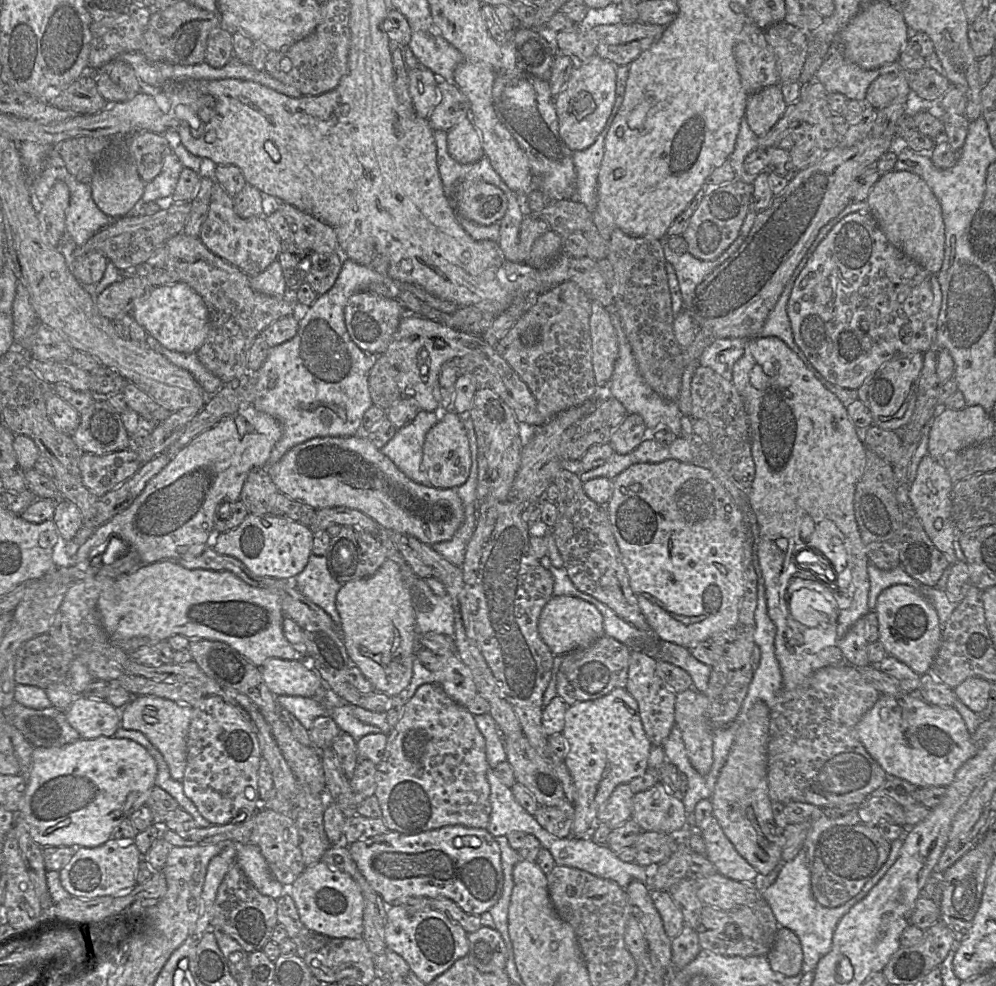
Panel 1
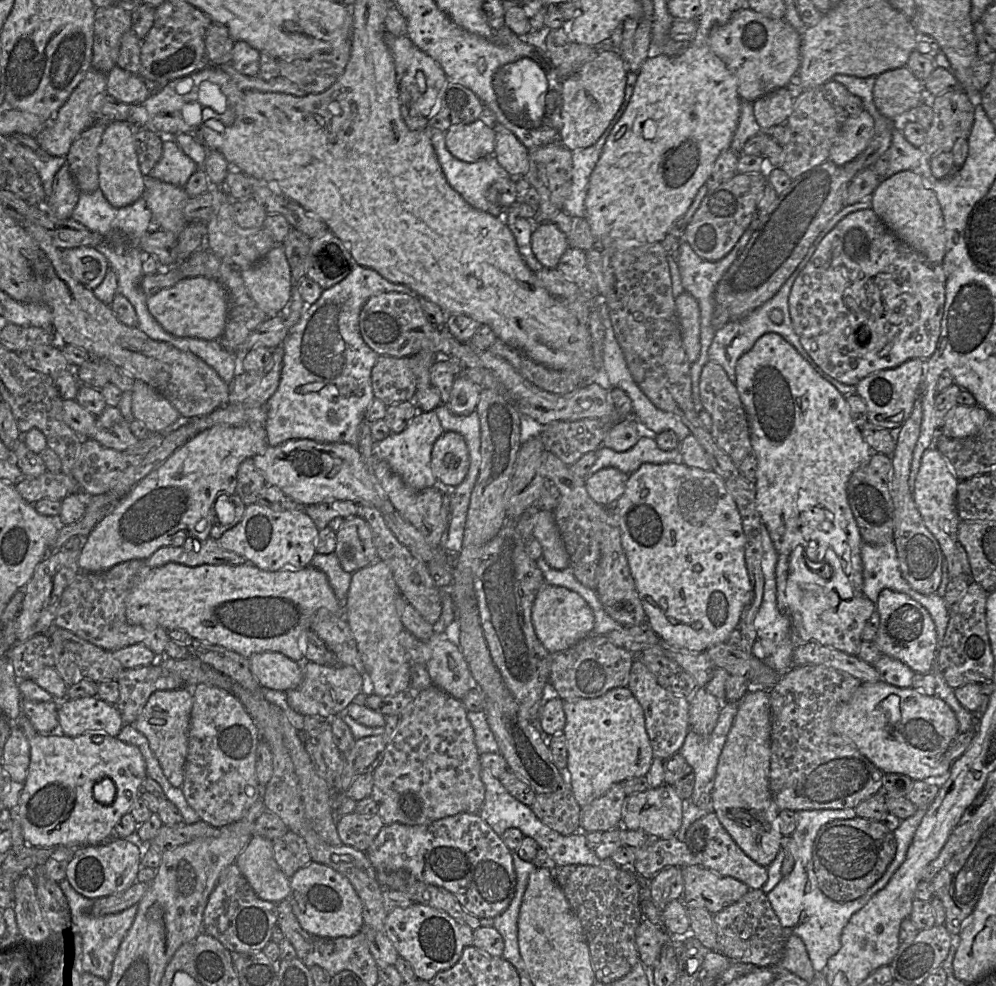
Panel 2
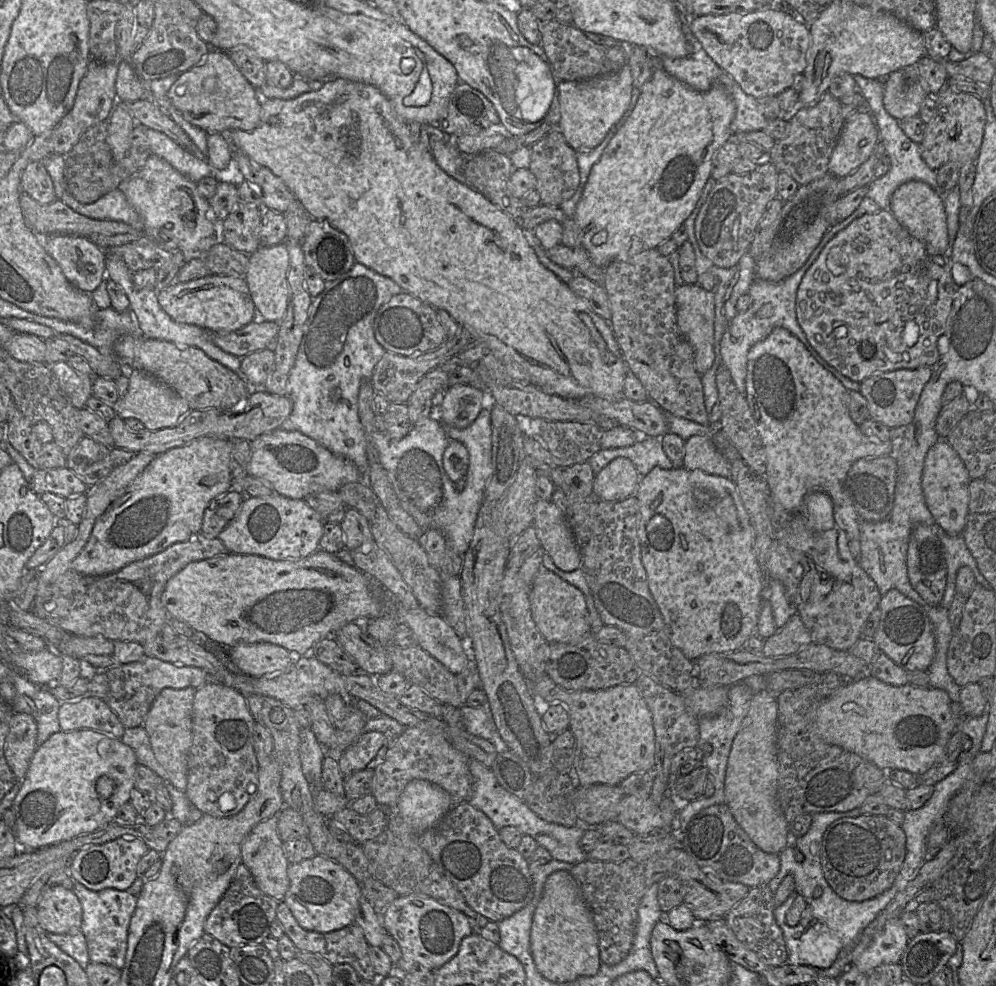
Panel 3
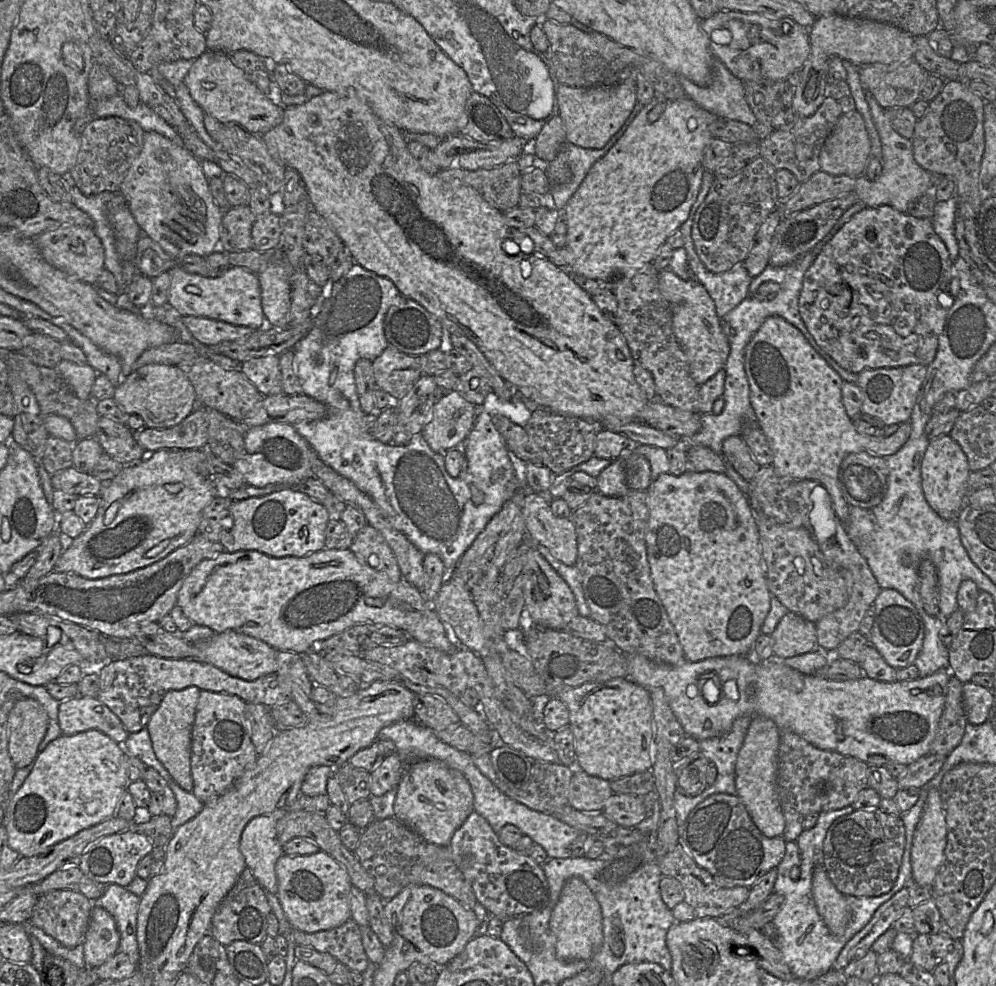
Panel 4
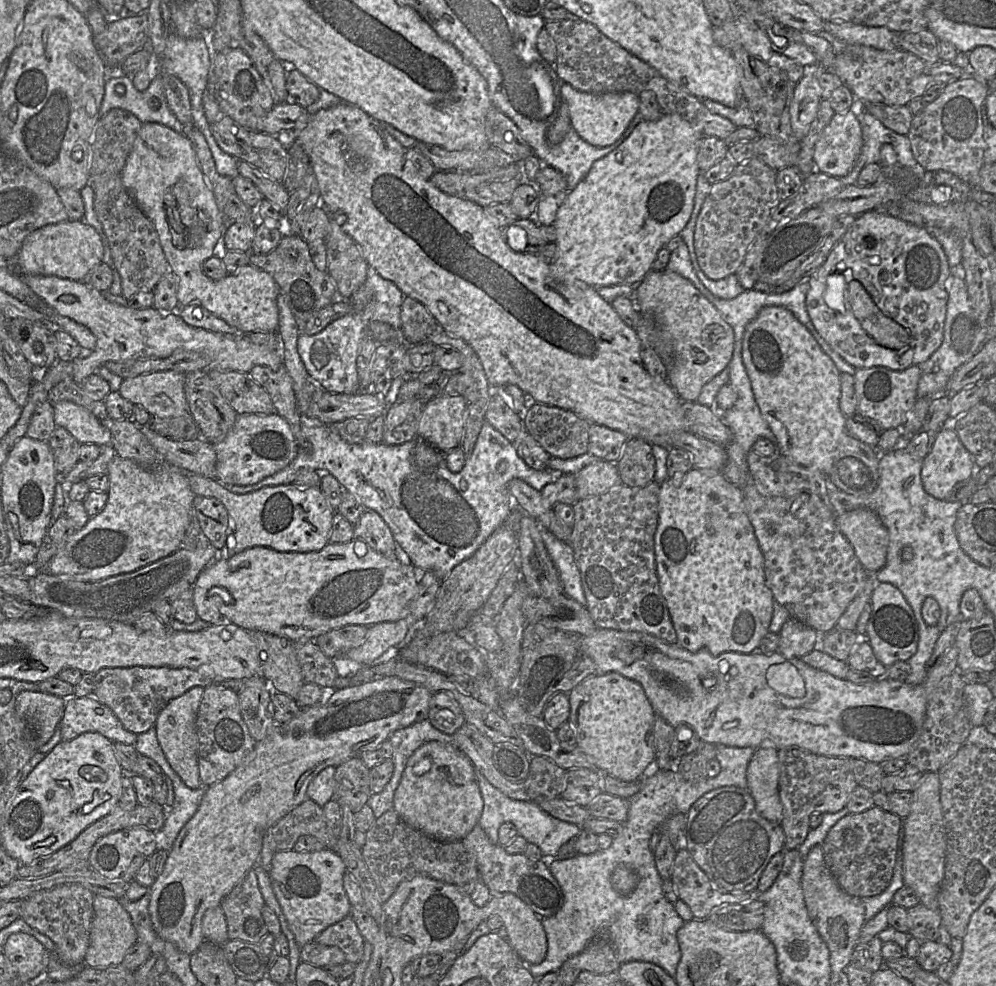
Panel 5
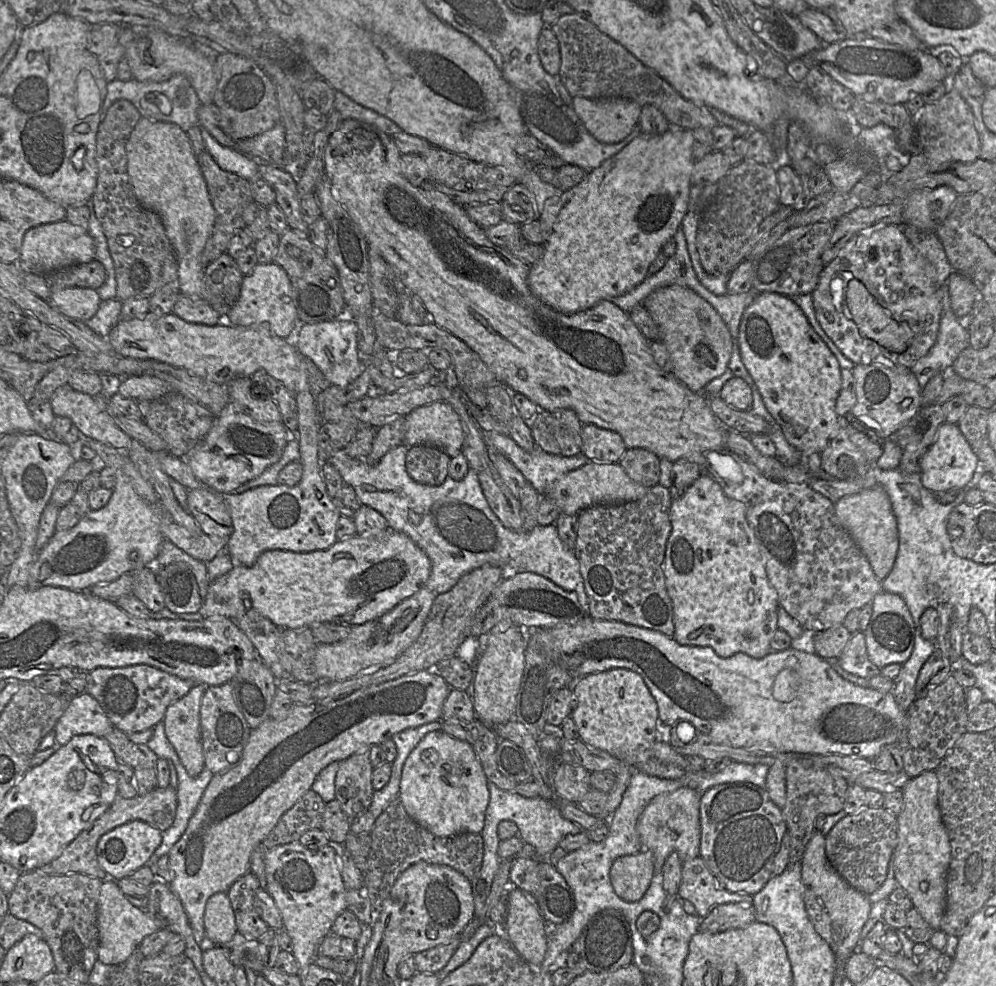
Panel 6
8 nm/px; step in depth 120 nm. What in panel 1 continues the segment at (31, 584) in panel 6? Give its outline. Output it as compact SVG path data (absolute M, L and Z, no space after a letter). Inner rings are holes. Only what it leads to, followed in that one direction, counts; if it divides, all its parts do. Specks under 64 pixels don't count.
M253 404L224 417L176 452L169 463L148 481L143 491L128 508L97 527L93 534L80 545L75 555L75 564L81 564L98 555L103 561L103 555L111 537L123 540L130 550L139 555L142 564L161 560L192 559L200 555L208 547L210 534L215 528L218 507L225 501L230 503L240 499L248 473L254 468L267 466L271 451L281 436L282 427L278 420L258 411Z

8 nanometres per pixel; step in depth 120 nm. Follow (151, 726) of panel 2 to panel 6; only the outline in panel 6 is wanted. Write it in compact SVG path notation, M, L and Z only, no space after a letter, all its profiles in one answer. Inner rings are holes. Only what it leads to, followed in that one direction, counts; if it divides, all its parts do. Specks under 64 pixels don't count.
M195 684L185 696L167 708L163 718L166 736L190 777L198 776L205 767L200 730L200 705L205 688L202 684Z

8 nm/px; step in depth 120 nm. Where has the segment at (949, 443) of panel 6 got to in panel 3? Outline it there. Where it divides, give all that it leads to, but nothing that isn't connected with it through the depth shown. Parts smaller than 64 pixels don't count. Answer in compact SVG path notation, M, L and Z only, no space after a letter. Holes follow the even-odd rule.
M939 439L927 452L921 487L926 506L936 524L949 536L962 535L966 525L971 478L958 453L945 440Z

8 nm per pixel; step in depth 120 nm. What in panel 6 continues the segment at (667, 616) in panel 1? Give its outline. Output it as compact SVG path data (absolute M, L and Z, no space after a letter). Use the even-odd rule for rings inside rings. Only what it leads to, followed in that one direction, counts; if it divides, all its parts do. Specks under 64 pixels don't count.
M701 474L684 493L672 500L671 532L667 540L663 571L672 602L674 639L680 645L709 646L721 658L743 652L762 658L770 651L770 641L778 628L778 594L766 573L766 559L748 523L742 502L728 497L719 483Z

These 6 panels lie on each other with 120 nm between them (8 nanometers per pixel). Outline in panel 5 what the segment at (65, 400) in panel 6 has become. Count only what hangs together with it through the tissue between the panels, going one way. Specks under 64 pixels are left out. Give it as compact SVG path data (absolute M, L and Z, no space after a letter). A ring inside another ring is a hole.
M59 401L52 407L55 425L67 429L79 443L111 445L109 429L87 408L70 401Z

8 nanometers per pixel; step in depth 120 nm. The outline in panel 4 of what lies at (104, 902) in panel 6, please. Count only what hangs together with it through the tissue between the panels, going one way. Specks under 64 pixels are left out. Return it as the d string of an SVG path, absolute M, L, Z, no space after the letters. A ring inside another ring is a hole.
M94 905L84 937L84 961L88 968L102 965L118 952L120 934L112 915Z

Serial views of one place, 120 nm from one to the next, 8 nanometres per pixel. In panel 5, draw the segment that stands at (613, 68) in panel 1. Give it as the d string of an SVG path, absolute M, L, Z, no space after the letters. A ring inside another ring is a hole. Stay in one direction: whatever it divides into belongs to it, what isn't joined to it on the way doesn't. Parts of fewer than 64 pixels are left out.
M564 83L560 96L568 105L570 123L578 135L595 147L607 147L617 141L639 112L639 96L632 92L587 93Z

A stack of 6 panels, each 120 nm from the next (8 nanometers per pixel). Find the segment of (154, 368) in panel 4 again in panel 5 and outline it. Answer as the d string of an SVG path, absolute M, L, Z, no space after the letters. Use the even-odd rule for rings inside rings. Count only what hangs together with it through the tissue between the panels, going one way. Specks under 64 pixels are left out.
M174 370L140 374L133 378L123 379L118 392L132 404L145 408L152 417L179 417L189 413L184 391L185 375L186 373Z

